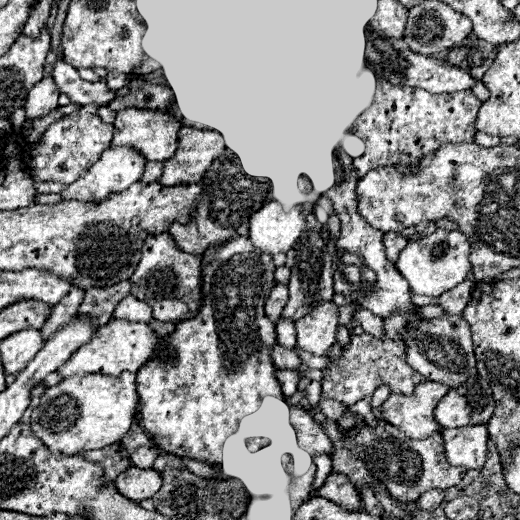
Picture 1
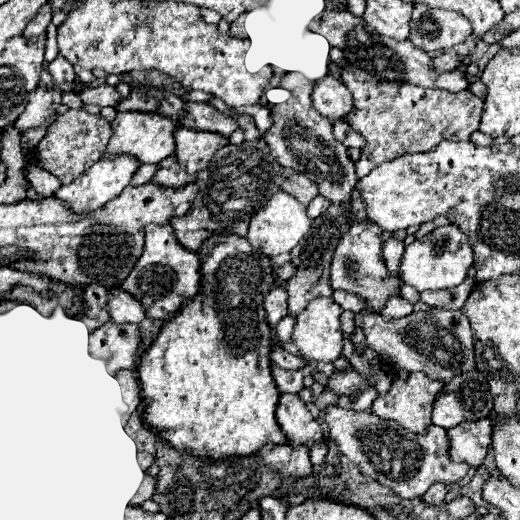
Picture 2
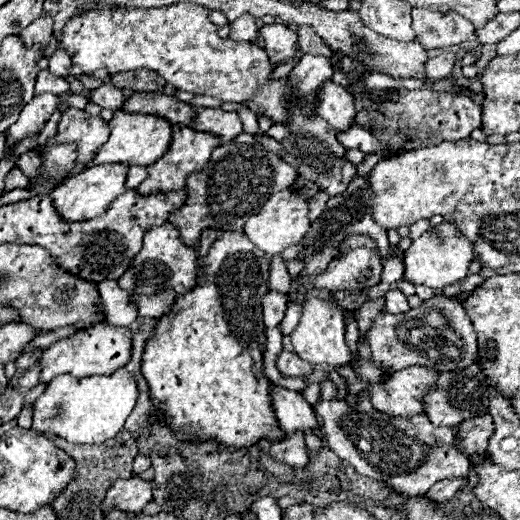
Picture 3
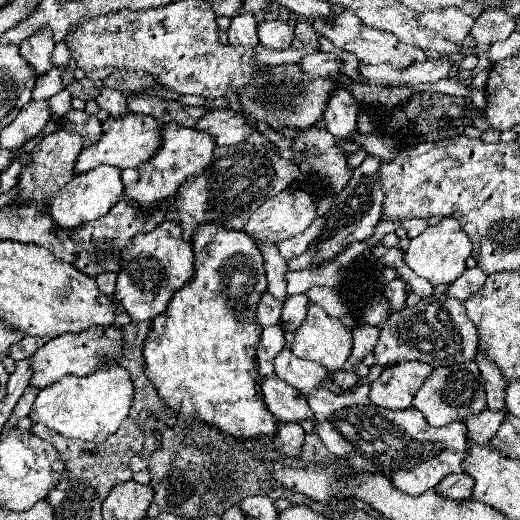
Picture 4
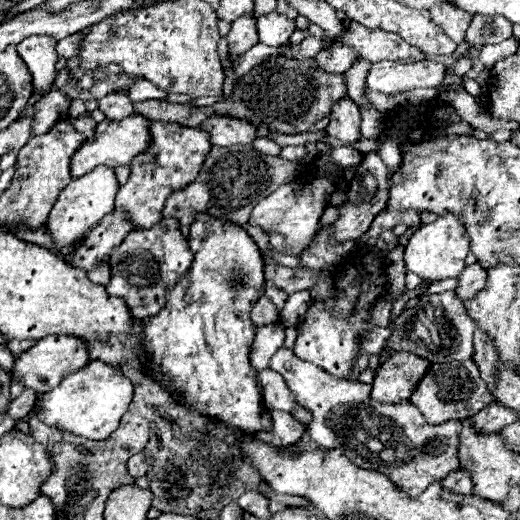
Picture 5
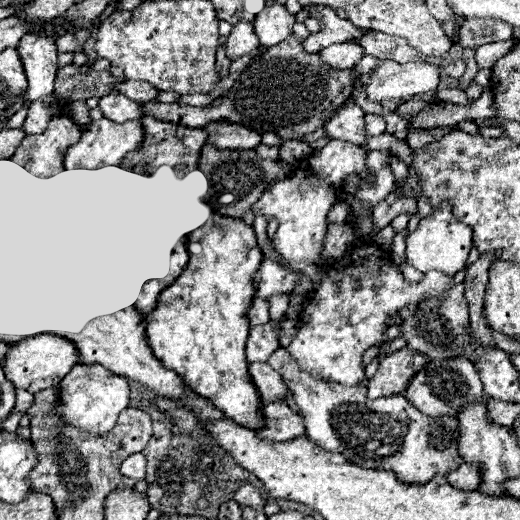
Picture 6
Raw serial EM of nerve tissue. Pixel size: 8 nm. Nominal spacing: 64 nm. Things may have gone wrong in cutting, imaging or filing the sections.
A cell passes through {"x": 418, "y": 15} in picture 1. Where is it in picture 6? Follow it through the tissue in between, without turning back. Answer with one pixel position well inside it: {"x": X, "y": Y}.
{"x": 437, "y": 5}

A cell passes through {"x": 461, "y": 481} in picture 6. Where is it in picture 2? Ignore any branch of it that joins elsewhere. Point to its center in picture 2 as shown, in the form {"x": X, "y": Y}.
{"x": 438, "y": 493}

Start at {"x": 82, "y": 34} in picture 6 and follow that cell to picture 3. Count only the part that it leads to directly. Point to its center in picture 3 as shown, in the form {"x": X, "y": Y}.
{"x": 60, "y": 64}

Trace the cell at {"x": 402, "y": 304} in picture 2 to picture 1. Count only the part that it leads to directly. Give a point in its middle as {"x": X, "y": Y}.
{"x": 367, "y": 363}

